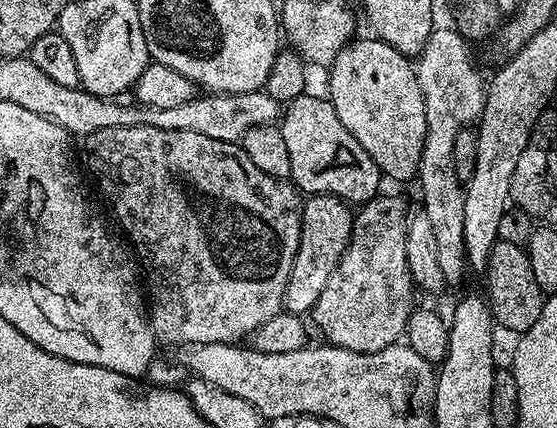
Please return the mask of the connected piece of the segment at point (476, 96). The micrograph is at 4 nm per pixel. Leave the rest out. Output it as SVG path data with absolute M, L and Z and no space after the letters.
M436 26L414 64L426 106L426 138L418 173L420 196L424 199L422 210L426 218L430 218L438 249L438 262L444 283L448 286L458 283L470 272L462 234L466 211L465 185L458 178L458 170L454 170L454 142L464 127L475 125L479 121L486 91L485 77L480 77L468 48L471 48L469 41L455 27Z

